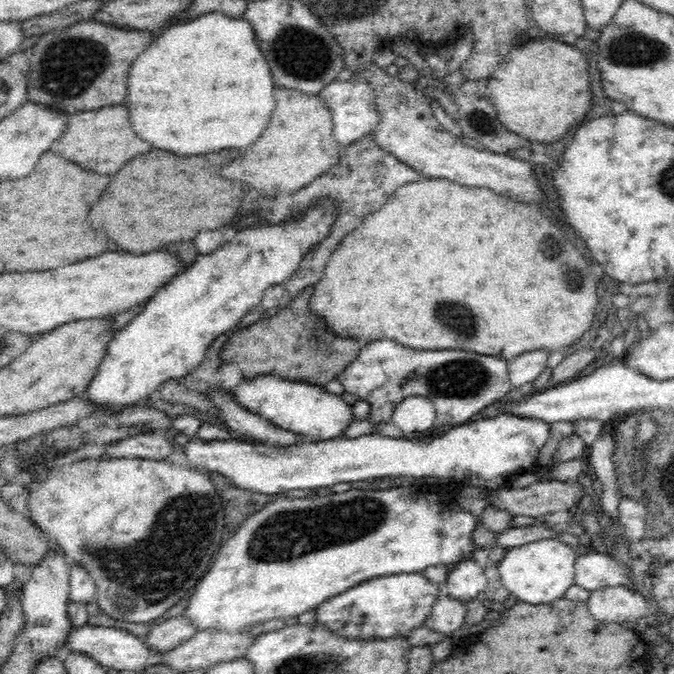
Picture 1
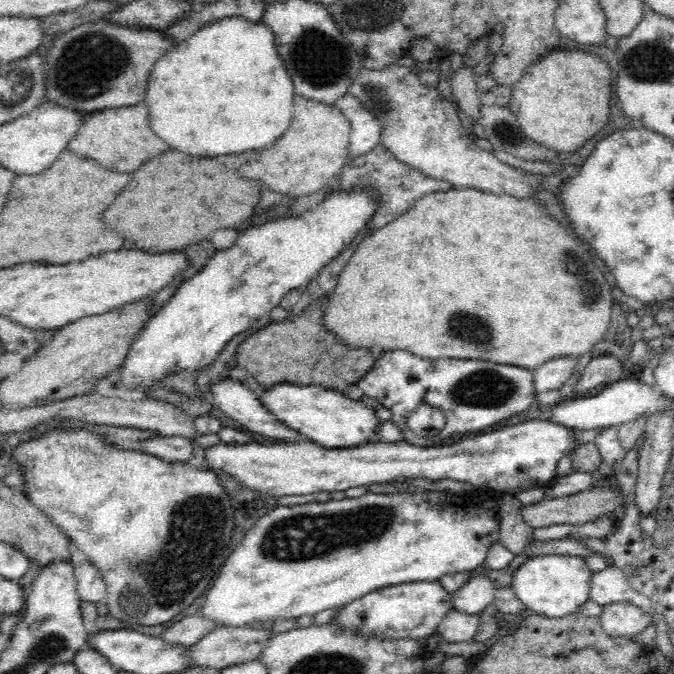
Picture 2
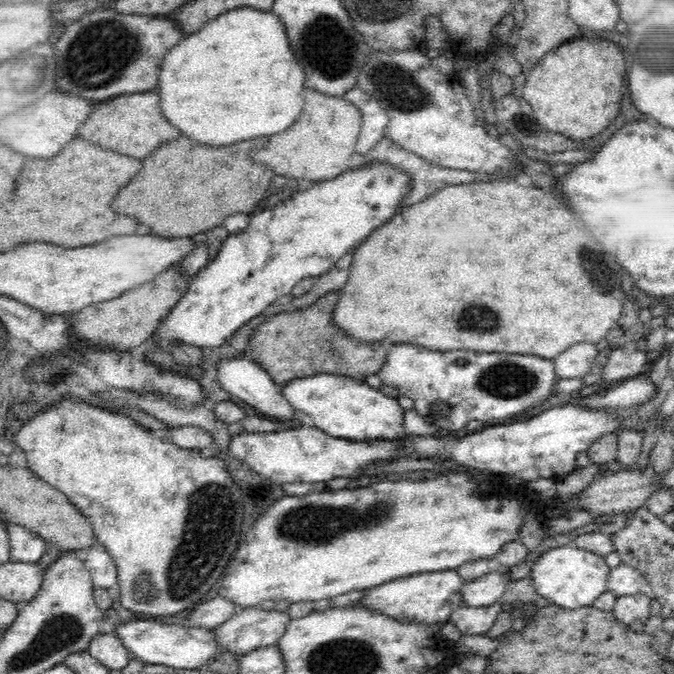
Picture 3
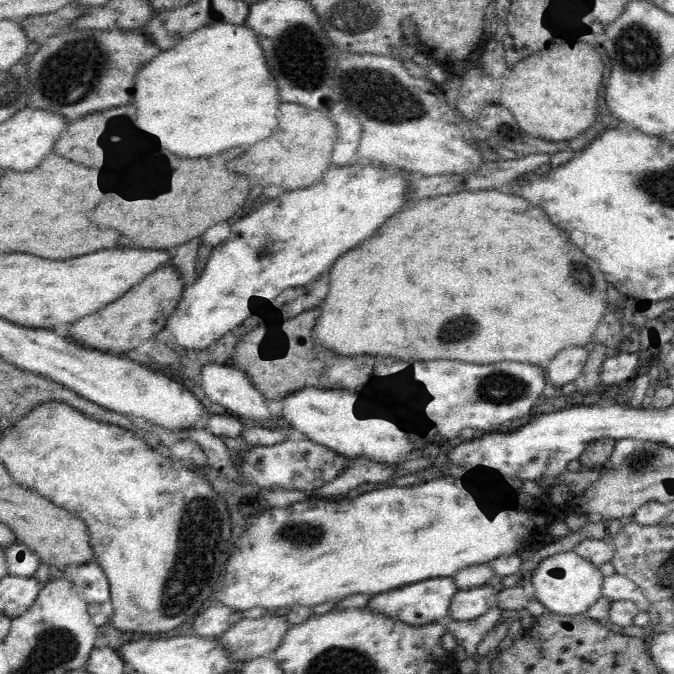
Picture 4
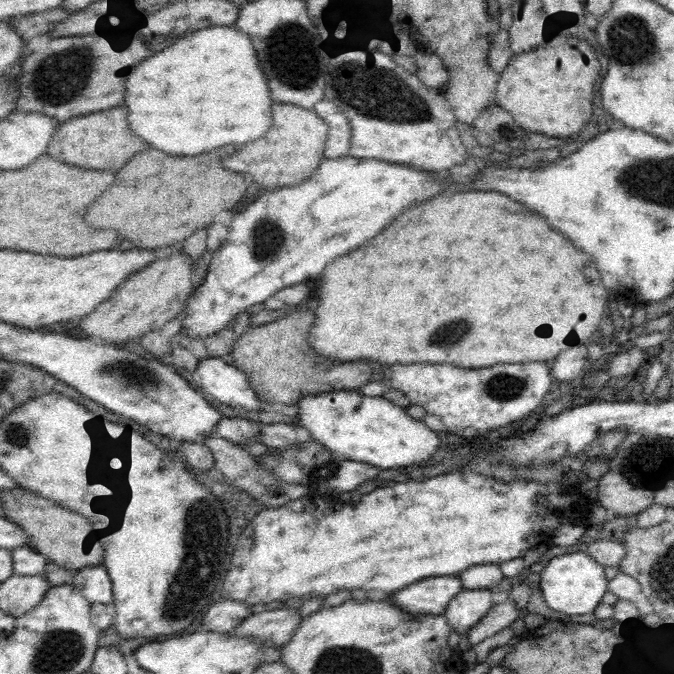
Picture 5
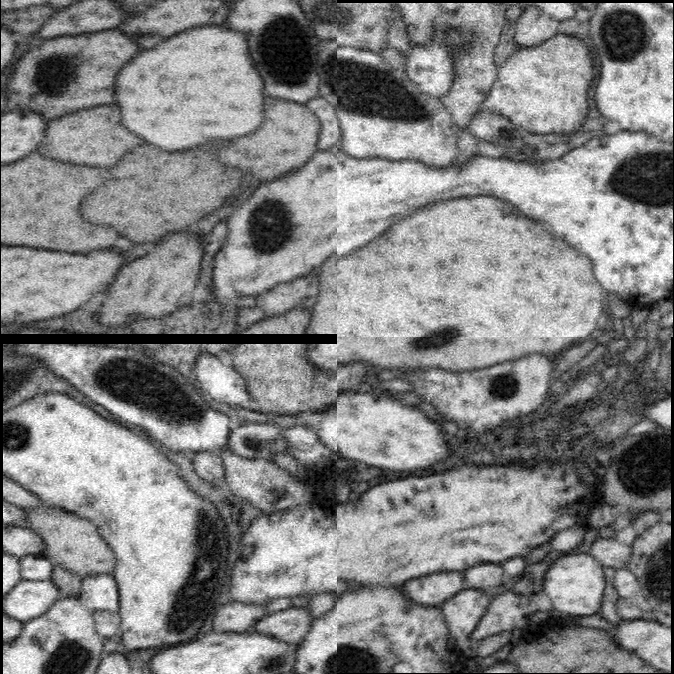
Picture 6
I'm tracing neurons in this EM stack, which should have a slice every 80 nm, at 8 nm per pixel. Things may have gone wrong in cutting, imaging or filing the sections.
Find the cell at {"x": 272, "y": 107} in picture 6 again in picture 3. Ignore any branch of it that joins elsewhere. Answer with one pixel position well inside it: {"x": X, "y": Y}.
{"x": 318, "y": 148}

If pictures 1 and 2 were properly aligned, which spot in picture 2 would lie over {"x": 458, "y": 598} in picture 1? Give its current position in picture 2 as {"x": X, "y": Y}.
{"x": 465, "y": 608}

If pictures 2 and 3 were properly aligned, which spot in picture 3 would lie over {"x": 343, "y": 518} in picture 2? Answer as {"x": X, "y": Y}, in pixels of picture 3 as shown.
{"x": 354, "y": 507}

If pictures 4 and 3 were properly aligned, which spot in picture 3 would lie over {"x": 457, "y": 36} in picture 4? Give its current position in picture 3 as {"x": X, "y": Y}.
{"x": 476, "y": 27}

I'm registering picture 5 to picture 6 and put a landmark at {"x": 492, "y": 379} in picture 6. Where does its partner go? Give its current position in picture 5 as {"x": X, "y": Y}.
{"x": 495, "y": 381}

